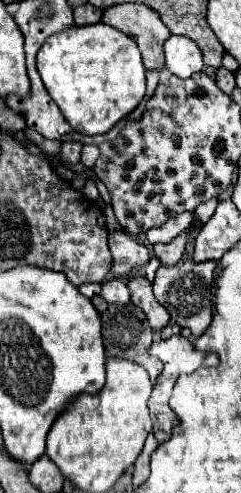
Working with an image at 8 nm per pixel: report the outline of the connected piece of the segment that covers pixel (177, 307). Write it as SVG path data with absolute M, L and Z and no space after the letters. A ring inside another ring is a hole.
M197 231L193 233L183 257L179 263L175 265L161 265L155 273L155 281L153 281L153 293L157 297L157 301L167 307L171 321L175 321L181 327L191 329L193 337L201 337L205 333L205 329L211 323L211 315L213 315L213 303L211 303L211 285L213 285L213 271L217 267L215 261L205 261L205 263L195 263L193 261L193 239L195 239Z

